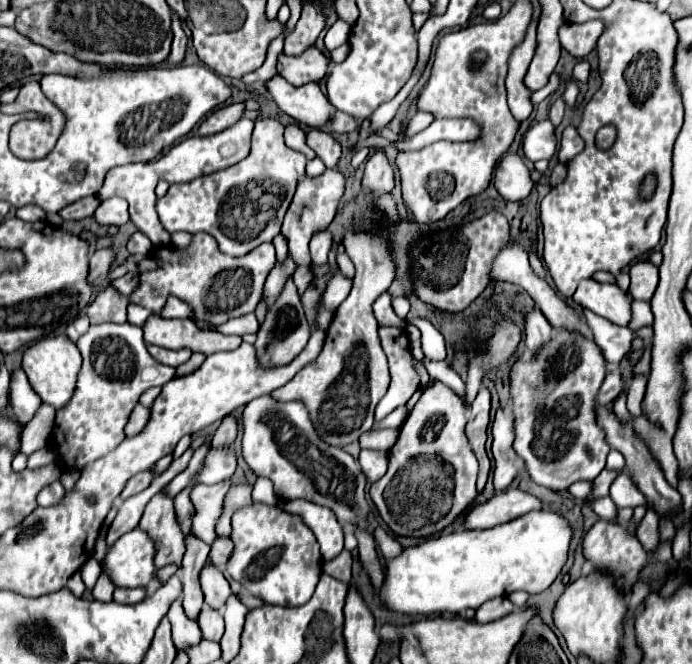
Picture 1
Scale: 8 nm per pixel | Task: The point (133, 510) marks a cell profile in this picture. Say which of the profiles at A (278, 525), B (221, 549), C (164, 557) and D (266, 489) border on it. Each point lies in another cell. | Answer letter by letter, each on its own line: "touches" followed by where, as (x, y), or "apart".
A: apart
B: apart
C: touches (145, 506)
D: apart

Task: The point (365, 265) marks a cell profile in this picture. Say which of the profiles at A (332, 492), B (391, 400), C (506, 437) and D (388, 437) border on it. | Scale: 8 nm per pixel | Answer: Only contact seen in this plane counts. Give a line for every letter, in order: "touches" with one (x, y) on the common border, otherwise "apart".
A: touches (308, 418)
B: touches (388, 370)
C: apart
D: touches (363, 432)

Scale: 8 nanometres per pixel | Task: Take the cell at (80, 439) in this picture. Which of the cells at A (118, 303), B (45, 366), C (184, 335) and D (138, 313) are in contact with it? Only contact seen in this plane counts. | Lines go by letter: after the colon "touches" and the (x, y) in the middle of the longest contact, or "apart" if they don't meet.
A: touches (108, 322)
B: touches (76, 377)
C: touches (143, 335)
D: touches (135, 324)

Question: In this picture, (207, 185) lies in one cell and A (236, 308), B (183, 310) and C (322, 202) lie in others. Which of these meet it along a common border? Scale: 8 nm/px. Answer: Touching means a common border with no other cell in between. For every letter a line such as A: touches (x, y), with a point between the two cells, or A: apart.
A: touches (223, 252)
B: apart
C: touches (289, 205)

